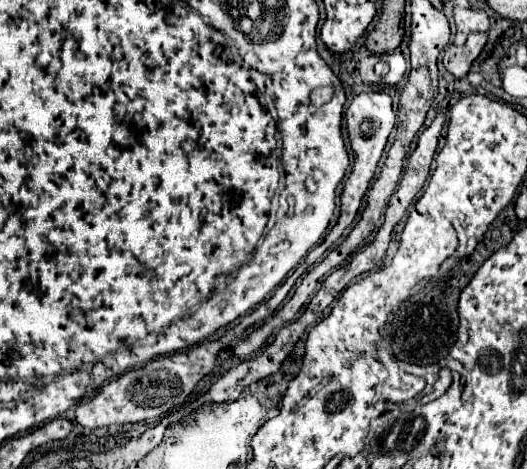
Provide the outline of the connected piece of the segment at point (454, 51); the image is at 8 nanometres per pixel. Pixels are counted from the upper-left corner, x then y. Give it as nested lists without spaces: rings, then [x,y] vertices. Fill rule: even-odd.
[[[472,32],[466,40],[464,46],[454,46],[450,44],[444,52],[444,58],[442,58],[442,64],[444,68],[454,74],[456,78],[464,78],[472,66],[472,62],[478,58],[478,54],[482,52],[486,44],[486,34],[482,32]]]

